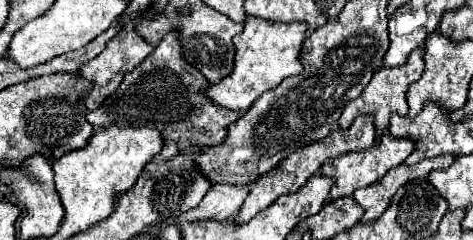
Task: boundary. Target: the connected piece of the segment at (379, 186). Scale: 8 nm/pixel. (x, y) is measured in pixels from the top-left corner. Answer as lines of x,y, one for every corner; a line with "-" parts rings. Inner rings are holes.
444,154
444,156
436,156
436,158
426,158
424,162
418,162
416,166
400,164
396,168
392,168
390,174
386,174
380,182
374,182
372,186
356,190
354,198
366,210
360,222
368,224
368,222
380,218
382,212
388,208
388,204
390,204
392,196
396,194
396,190
400,186
404,186
406,182
412,182
420,176
428,176
432,170
444,170
454,160
456,160
454,154

